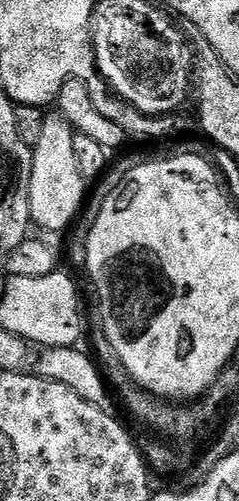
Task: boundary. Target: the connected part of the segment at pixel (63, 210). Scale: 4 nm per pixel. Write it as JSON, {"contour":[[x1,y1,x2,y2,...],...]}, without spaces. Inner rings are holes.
{"contour":[[58,113,45,114,45,125,41,128,41,138,32,150,33,173,31,174,31,221,36,228,44,227,47,231,63,231,67,226,76,222,77,216,83,210,83,190,85,184,81,171,77,169,76,154,73,153,73,137,76,132]]}

